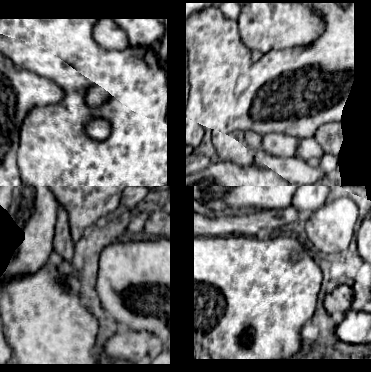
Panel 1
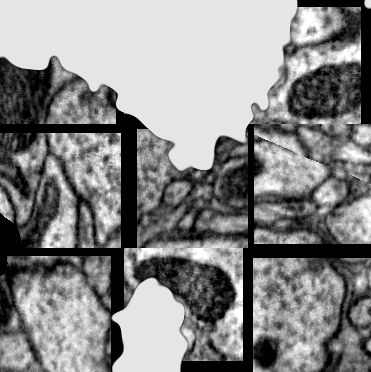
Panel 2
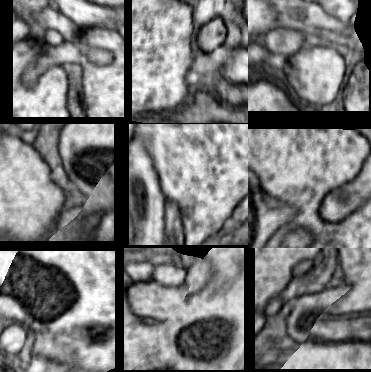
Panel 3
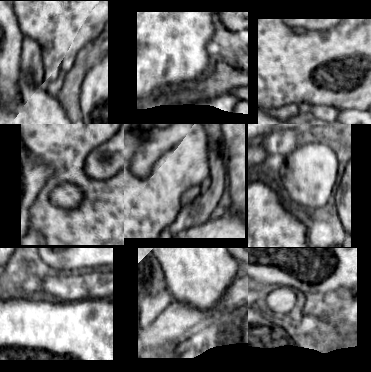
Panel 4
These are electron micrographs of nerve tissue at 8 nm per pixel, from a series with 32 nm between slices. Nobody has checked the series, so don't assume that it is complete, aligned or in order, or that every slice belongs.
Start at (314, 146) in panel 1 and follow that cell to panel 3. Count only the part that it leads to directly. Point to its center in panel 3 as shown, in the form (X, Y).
(340, 6)

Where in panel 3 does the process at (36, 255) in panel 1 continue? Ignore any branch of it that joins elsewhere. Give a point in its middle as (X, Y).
(146, 202)

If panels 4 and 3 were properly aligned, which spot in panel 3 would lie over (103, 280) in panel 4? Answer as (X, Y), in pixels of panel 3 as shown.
(367, 324)

